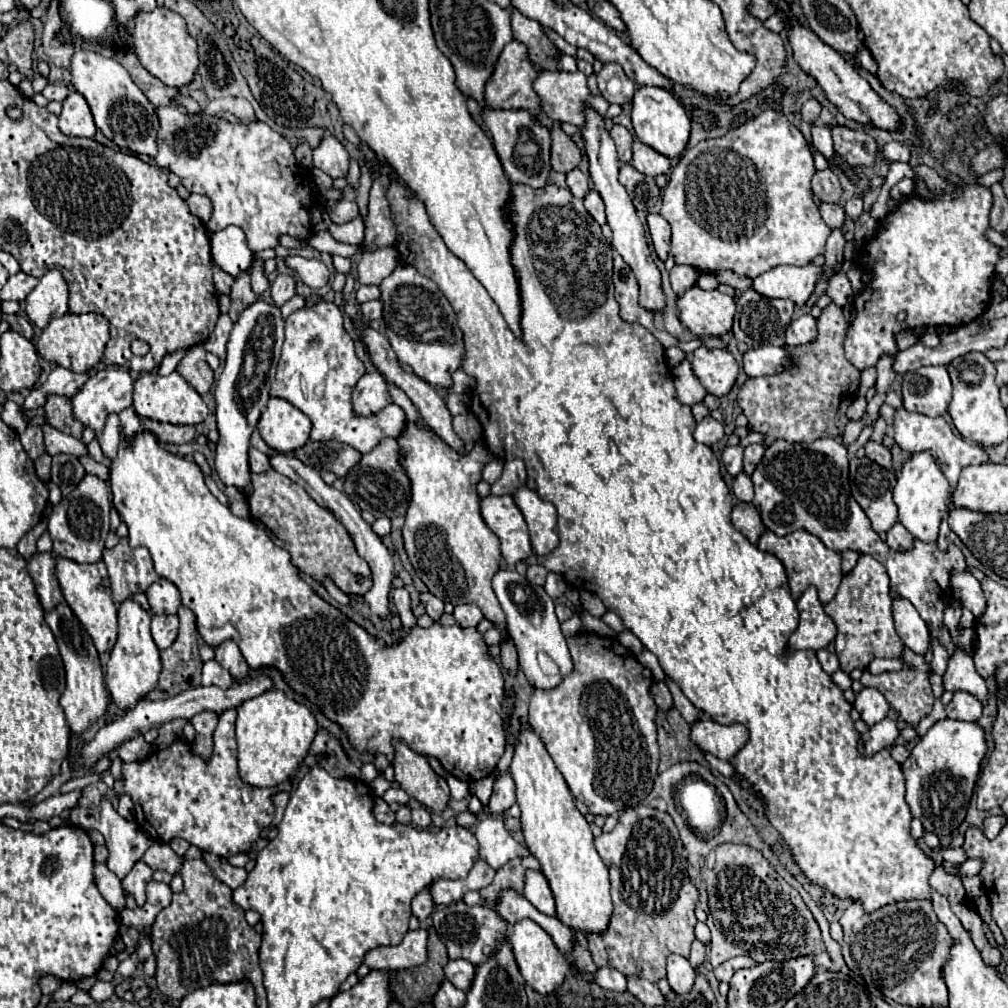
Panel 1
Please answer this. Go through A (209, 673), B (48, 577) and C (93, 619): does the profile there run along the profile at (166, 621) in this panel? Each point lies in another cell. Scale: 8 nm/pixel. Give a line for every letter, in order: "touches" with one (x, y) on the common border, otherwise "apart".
A: apart
B: apart
C: apart

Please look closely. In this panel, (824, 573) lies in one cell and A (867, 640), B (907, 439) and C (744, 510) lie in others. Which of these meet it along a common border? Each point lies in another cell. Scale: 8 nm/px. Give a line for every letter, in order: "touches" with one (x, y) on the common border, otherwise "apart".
A: touches (837, 590)
B: apart
C: touches (759, 537)

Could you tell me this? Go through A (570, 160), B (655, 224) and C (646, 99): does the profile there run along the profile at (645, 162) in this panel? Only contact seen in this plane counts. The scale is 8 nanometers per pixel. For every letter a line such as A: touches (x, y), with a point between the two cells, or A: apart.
A: apart
B: apart
C: touches (653, 149)

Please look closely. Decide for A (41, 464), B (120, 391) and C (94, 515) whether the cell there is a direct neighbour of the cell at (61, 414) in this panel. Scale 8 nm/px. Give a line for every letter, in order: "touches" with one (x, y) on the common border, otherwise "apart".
A: apart
B: touches (74, 416)
C: apart

